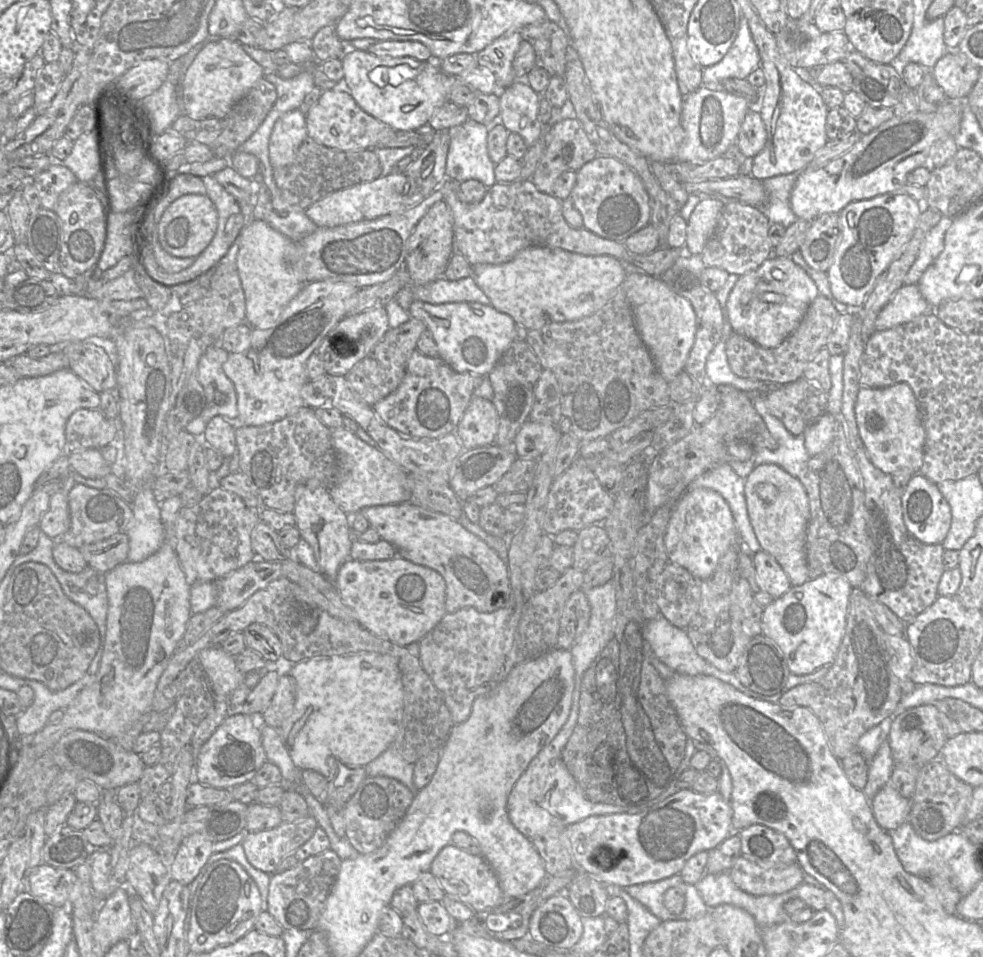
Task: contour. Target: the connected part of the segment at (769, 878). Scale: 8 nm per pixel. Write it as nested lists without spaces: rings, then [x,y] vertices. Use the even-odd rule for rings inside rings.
[[[743,856],[732,865],[729,875],[739,889],[755,896],[782,894],[804,882],[803,871],[798,863],[764,869]]]

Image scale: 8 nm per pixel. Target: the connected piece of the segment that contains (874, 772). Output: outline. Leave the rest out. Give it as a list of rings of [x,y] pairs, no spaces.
[[[885,739],[869,763],[867,783],[863,789],[868,800],[871,801],[877,792],[889,782],[894,767],[891,748],[888,740]]]

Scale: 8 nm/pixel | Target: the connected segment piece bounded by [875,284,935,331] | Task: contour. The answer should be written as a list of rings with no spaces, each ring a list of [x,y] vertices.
[[[917,284],[903,285],[879,313],[875,330],[893,328],[934,310],[921,295]]]

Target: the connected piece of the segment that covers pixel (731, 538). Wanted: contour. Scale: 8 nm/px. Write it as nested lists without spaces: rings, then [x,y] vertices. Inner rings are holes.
[[[708,488],[684,492],[673,508],[664,536],[669,563],[685,568],[699,581],[711,578],[719,559],[738,542],[738,529],[727,502]]]

